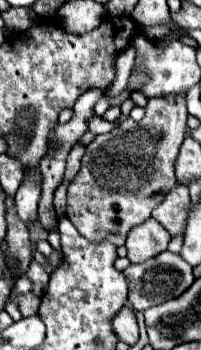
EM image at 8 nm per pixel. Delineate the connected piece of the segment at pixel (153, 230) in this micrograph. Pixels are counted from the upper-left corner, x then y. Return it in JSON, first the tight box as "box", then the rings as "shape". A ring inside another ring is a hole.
{"box":[127,219,171,263],"shape":[[[147,219],[145,223],[133,227],[127,235],[127,259],[131,263],[143,263],[167,249],[171,235],[161,229],[161,223],[155,219]]]}

